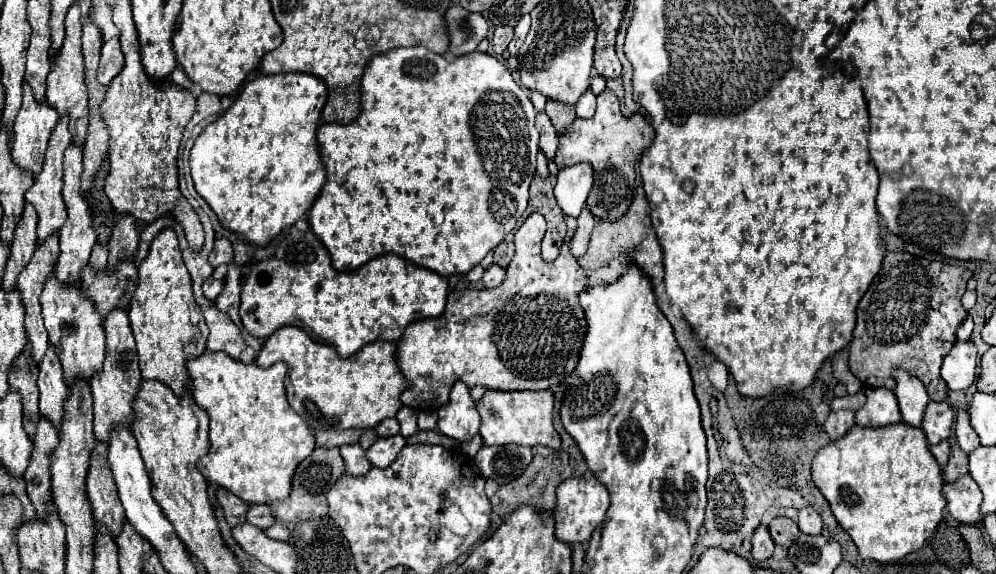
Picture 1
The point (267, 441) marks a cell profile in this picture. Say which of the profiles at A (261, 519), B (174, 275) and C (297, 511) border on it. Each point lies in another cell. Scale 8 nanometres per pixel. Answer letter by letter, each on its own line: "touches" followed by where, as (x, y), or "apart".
A: touches (259, 504)
B: touches (187, 368)
C: touches (292, 478)

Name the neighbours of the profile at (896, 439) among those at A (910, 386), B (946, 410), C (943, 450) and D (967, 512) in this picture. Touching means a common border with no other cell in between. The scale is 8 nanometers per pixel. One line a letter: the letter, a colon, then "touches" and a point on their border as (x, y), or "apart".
A: touches (910, 425)
B: touches (925, 436)
C: touches (935, 458)
D: touches (945, 496)

